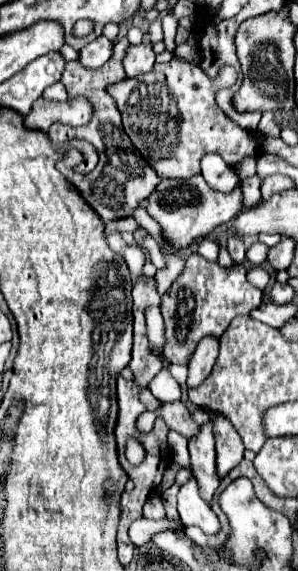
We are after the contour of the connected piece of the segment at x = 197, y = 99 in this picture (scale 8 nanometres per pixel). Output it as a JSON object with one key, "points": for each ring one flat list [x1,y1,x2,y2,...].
{"points":[[173,57,169,63,155,63,151,73,143,73,139,77,123,79,115,85,109,85,107,93,111,93,111,97,115,99,117,109,123,117,123,129,133,141,133,145,151,147,149,151,151,167,163,177,175,175,171,179,187,179,199,173,199,159,205,153,219,153,225,159,225,163,231,167,237,165,247,155,257,155,255,133,241,129,235,121,231,121,231,117,227,117,227,113,223,113,217,107,215,101,215,91,233,85,235,81,237,81,237,71,233,67,225,67,215,79,209,79,199,65,191,65,183,59]]}

